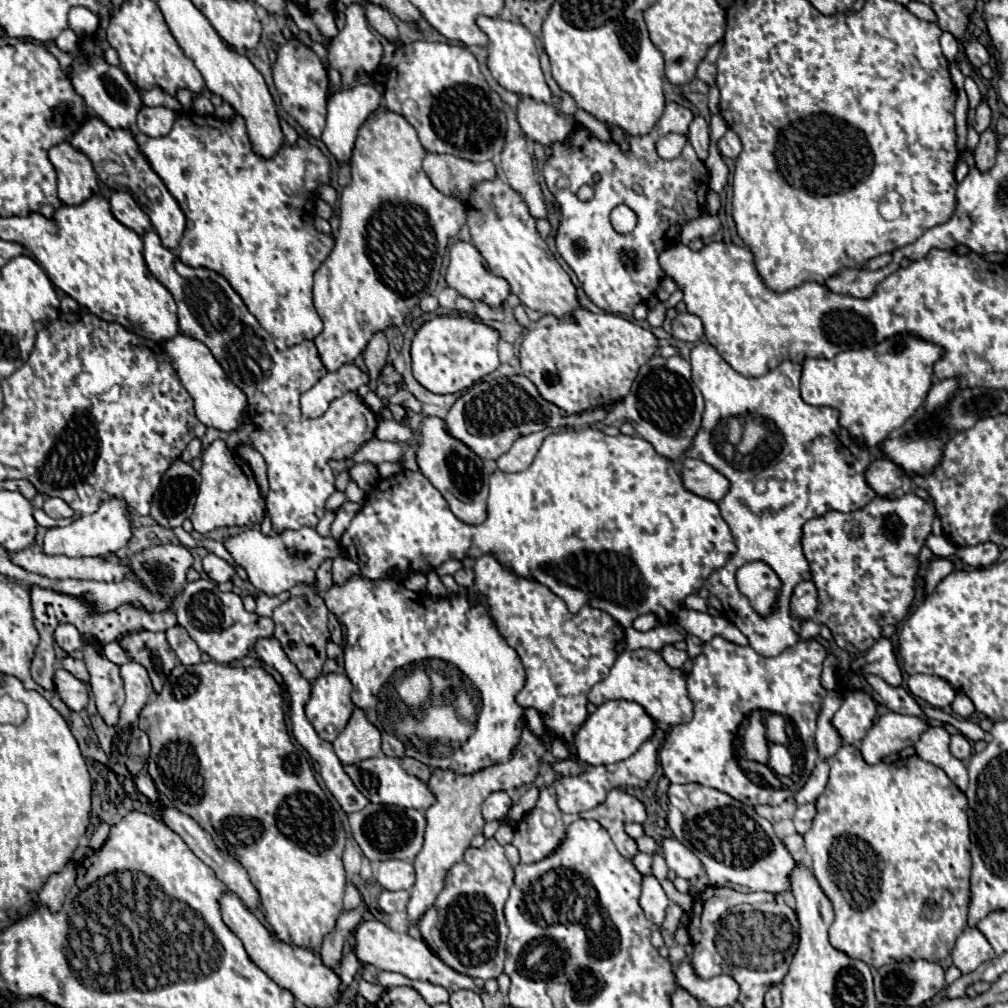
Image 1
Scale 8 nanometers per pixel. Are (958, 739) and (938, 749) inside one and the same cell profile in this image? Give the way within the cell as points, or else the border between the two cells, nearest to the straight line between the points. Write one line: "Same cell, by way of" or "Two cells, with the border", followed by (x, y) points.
Two cells, with the border (951, 736), (951, 740), (949, 743), (950, 752), (956, 758), (959, 758), (961, 761), (966, 762)

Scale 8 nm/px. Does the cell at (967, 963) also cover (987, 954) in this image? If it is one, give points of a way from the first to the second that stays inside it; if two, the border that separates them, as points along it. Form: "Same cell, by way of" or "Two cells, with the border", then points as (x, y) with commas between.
Same cell, by way of (977, 957)

